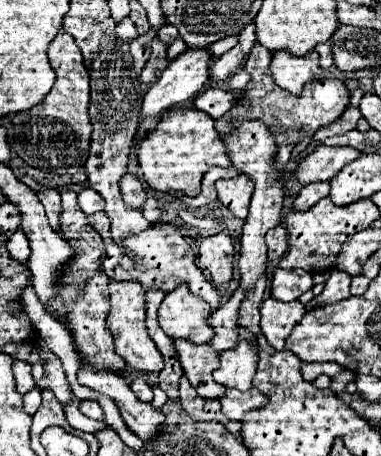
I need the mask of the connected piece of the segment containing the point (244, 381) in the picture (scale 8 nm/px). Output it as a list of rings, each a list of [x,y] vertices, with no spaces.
[[[239,327],[239,343],[231,351],[219,353],[219,369],[213,373],[215,381],[229,389],[249,391],[253,387],[253,375],[257,369],[257,349],[253,347],[253,333],[245,327]]]

